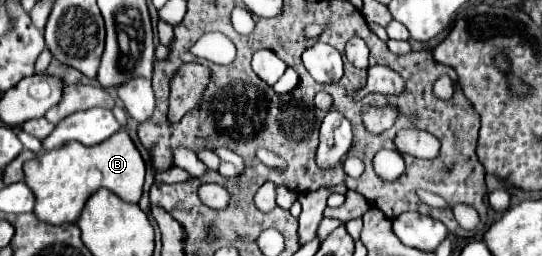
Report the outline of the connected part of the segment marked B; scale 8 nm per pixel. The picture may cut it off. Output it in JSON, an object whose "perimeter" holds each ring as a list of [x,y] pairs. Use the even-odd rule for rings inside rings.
{"perimeter":[[[125,129],[117,131],[103,143],[91,147],[69,141],[57,149],[43,151],[37,159],[27,161],[23,171],[25,171],[25,183],[37,197],[35,215],[51,225],[75,223],[77,217],[81,215],[85,201],[101,187],[111,189],[123,201],[137,203],[141,199],[145,179],[145,163]]]}

